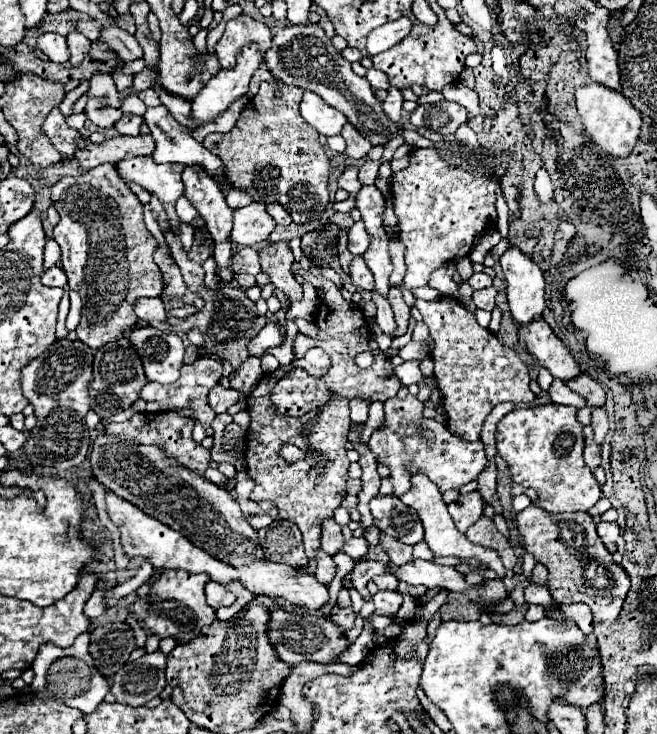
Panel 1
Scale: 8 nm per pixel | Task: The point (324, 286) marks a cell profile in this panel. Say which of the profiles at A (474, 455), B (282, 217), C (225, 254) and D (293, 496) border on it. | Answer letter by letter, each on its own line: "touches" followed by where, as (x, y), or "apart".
A: touches (393, 395)
B: apart
C: apart
D: touches (325, 352)

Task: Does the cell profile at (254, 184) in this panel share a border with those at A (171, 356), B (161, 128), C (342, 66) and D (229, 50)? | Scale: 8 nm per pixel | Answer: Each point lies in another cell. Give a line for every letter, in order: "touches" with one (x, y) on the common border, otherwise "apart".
A: apart
B: touches (215, 155)
C: touches (291, 84)
D: apart

